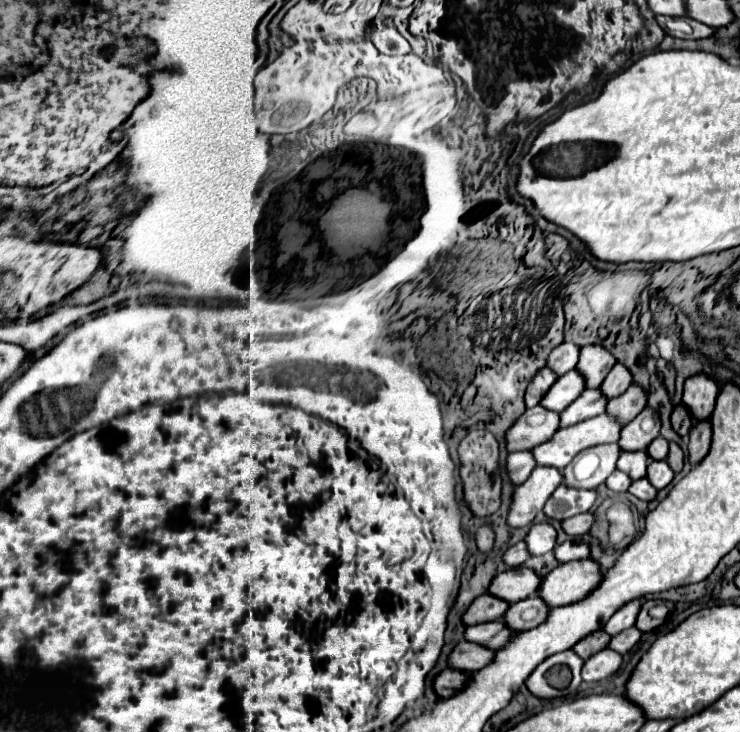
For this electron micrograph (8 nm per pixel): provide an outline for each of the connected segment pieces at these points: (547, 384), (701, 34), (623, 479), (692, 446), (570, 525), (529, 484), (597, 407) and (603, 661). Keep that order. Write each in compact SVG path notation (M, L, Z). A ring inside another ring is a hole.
M546 368L544 374L536 376L536 380L532 380L532 386L528 386L526 392L526 406L538 406L542 402L542 398L546 396L546 392L552 388L552 382L558 378L558 374L552 368Z
M690 18L688 22L690 22L692 28L694 28L694 32L692 32L690 38L710 38L710 36L716 34L716 28L712 28L712 26L706 26L706 24L696 22L696 20L692 20L692 18Z
M614 470L614 474L606 480L606 486L610 490L614 490L614 492L628 492L630 484L632 484L632 480L624 472L620 472L620 470Z
M710 420L694 422L694 426L690 430L690 442L688 442L688 454L690 454L690 462L692 464L700 462L708 454L710 440L712 440Z
M586 512L586 514L578 514L578 516L572 516L572 518L564 520L562 528L570 536L584 536L584 534L590 532L594 520L596 520L596 516L592 512Z
M538 466L532 472L532 476L516 488L508 524L514 528L532 524L536 514L542 512L544 504L548 502L552 492L562 484L562 480L564 480L564 476L558 468Z
M590 388L588 392L582 392L574 404L570 404L562 416L564 416L564 424L562 426L572 426L572 424L578 424L582 420L588 420L588 418L594 418L598 414L604 414L606 412L606 406L608 406L608 398L604 396L604 392L600 388Z
M604 648L600 650L596 656L590 656L586 662L584 662L584 668L582 668L582 680L584 682L598 682L598 680L604 680L608 676L612 676L622 664L622 656L610 648Z

